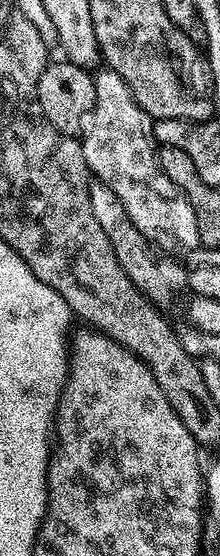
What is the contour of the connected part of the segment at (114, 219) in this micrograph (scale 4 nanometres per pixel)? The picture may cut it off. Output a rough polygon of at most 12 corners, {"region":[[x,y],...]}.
{"region":[[90,183],[92,214],[120,268],[166,308],[187,289],[186,267],[132,224],[120,196]]}

